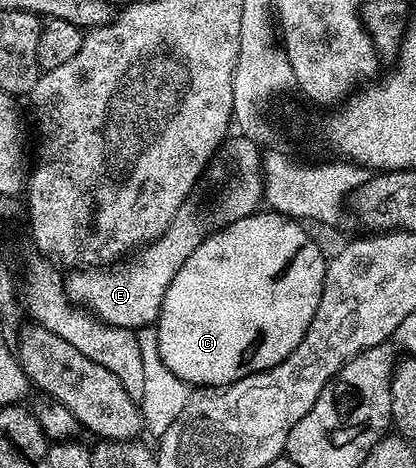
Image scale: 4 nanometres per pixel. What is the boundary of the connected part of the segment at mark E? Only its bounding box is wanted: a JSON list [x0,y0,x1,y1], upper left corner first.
[64,136,263,331]

